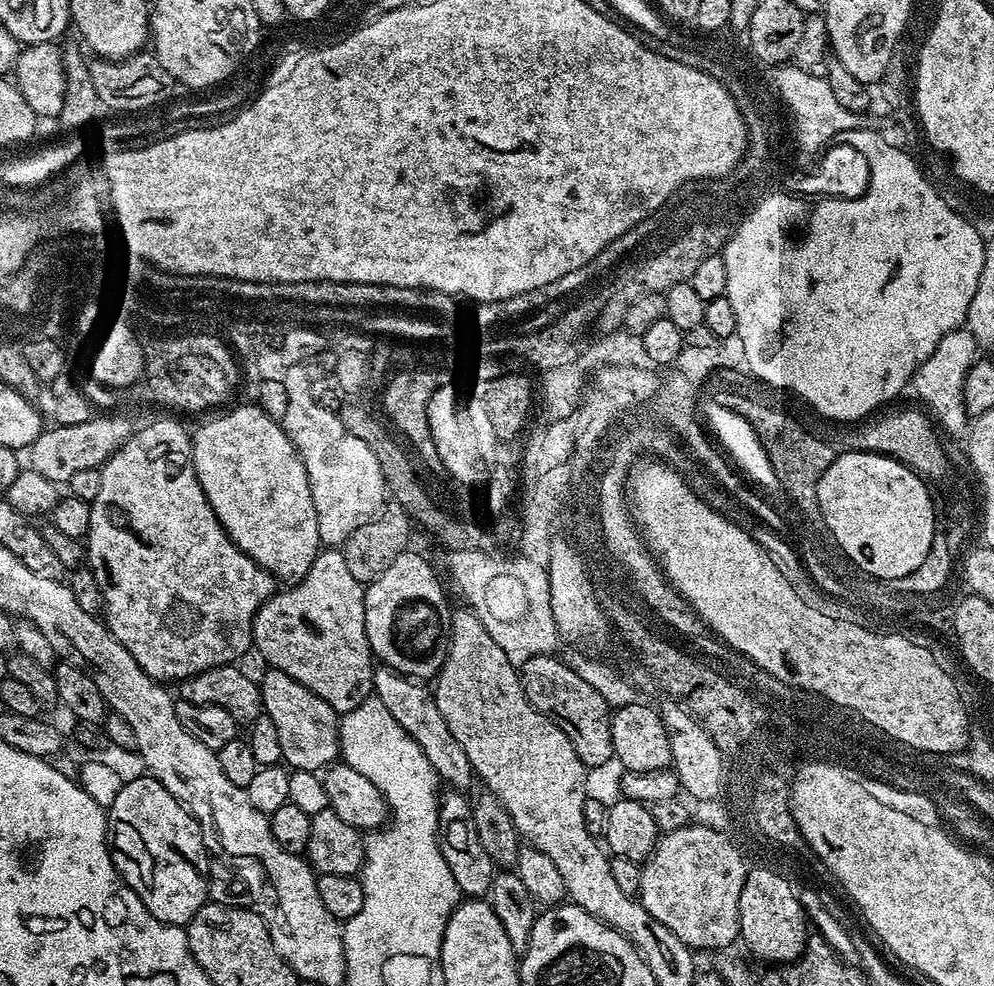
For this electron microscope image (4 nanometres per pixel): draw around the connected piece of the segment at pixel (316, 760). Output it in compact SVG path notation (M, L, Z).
M269 667L258 683L262 694L262 712L274 722L278 730L283 763L292 770L319 773L329 762L340 756L340 726L338 713L318 694L311 692L302 682L290 678L282 670Z

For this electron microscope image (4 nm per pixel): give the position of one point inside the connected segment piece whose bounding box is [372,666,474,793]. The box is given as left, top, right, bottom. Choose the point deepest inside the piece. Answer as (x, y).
(415, 709)

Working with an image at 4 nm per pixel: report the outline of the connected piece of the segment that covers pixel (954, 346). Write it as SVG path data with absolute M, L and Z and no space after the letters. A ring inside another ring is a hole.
M961 326L941 338L936 349L920 363L920 367L910 381L911 387L913 389L916 387L917 394L932 407L931 415L935 423L948 432L963 433L969 427L970 417L964 408L964 379L970 366L978 359L976 352L978 352L976 340L966 327Z

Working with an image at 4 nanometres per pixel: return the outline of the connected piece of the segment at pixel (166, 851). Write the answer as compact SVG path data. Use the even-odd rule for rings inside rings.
M143 774L137 780L129 779L118 790L118 798L106 809L108 834L112 861L121 881L127 884L136 899L144 904L146 910L162 924L187 926L198 914L200 907L209 899L208 895L208 861L209 853L204 846L200 833L200 823L192 817L191 812L180 804L163 788L155 776Z

